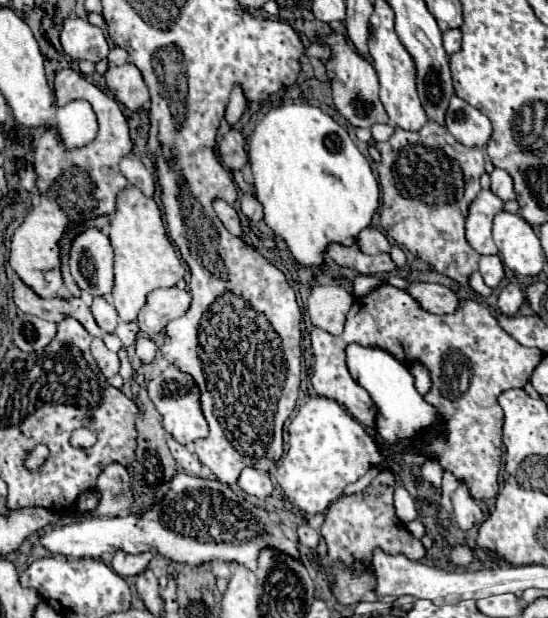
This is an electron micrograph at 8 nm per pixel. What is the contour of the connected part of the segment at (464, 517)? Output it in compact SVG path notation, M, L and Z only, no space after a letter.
M463 483L453 491L451 503L453 503L453 519L455 519L455 523L459 523L459 529L467 531L473 525L483 521L483 513L479 509L479 505L471 499L469 489Z

